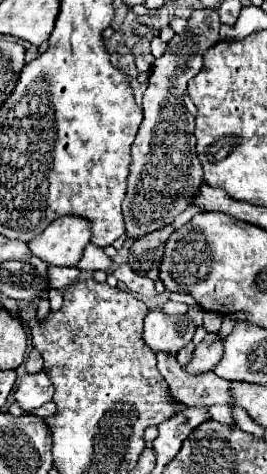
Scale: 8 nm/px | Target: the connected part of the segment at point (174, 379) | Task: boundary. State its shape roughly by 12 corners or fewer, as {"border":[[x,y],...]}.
{"border":[[157,355],[173,399],[185,407],[233,403],[229,381],[189,375]]}

